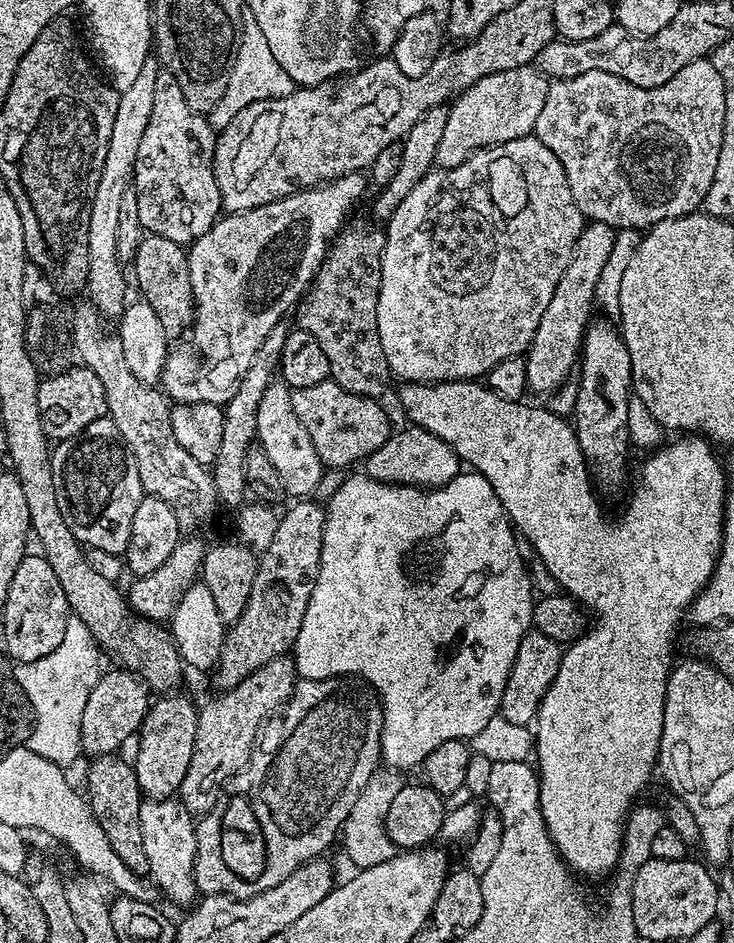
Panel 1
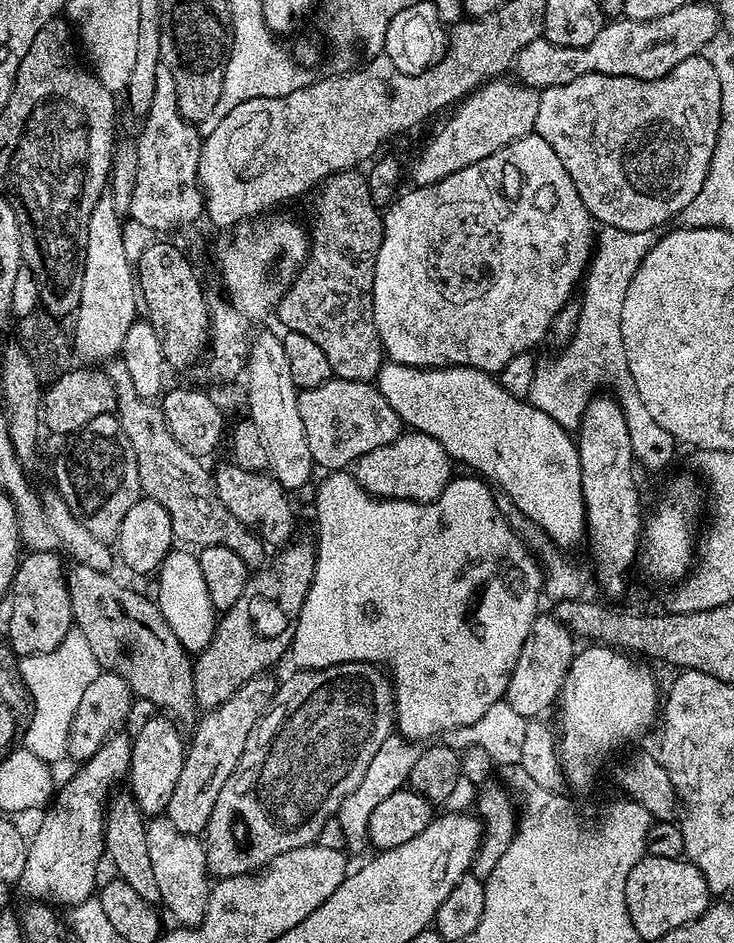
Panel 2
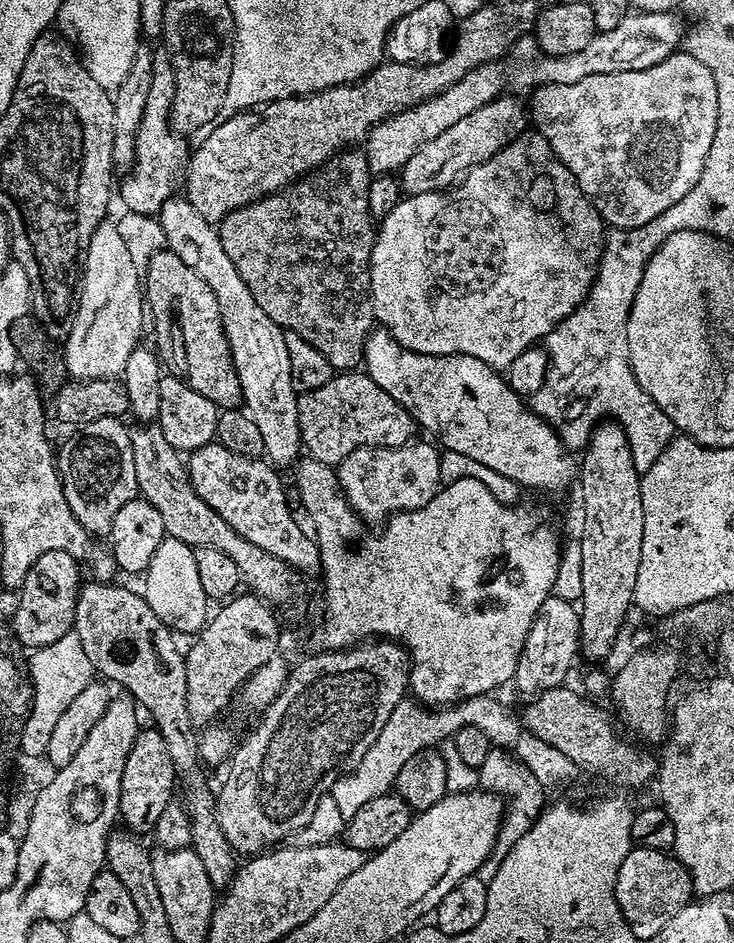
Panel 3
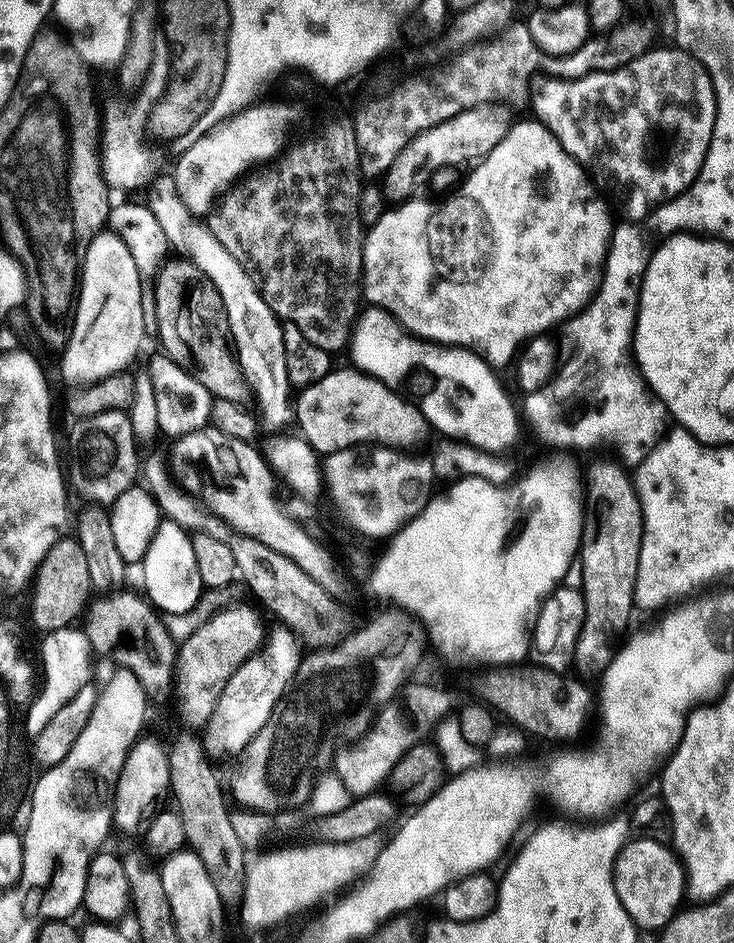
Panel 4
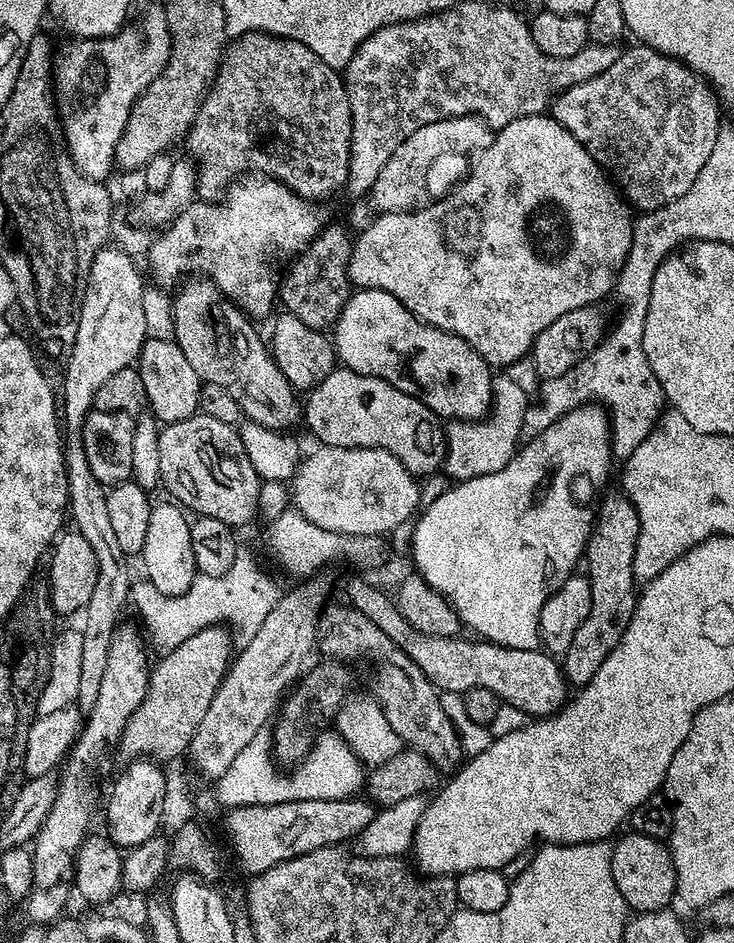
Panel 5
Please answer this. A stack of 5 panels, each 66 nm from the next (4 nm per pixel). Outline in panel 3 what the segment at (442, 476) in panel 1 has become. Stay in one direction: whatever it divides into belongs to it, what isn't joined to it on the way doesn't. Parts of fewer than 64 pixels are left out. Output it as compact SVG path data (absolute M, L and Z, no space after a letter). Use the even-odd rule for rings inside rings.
M409 442L397 448L357 446L335 469L336 478L348 503L356 509L361 521L387 522L399 512L413 512L426 506L440 493L441 449L435 443Z

